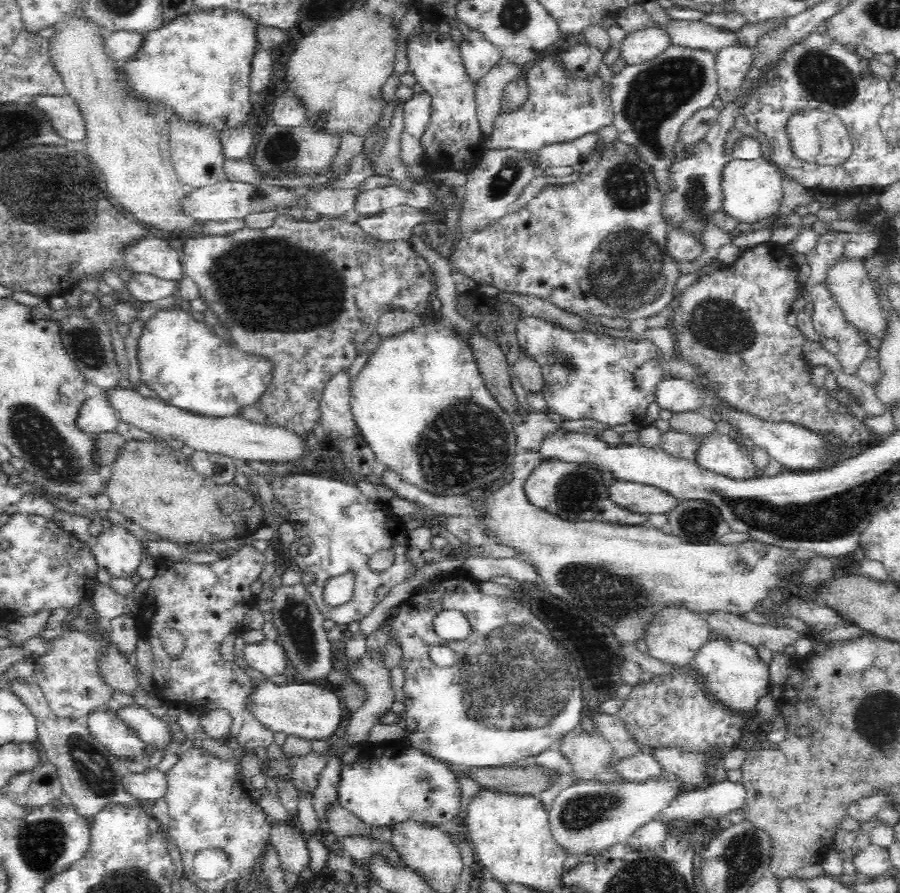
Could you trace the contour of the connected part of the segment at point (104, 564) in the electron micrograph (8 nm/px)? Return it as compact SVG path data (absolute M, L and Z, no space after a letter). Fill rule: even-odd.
M118 525L102 530L100 535L94 538L92 554L99 568L107 571L111 578L124 578L124 580L132 580L144 558L141 542L128 529Z

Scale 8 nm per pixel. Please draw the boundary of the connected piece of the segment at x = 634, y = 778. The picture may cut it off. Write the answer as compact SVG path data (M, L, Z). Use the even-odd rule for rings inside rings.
M640 753L632 758L618 759L616 769L626 779L626 782L640 783L652 778L659 778L663 773L666 777L671 777L662 770L654 754Z

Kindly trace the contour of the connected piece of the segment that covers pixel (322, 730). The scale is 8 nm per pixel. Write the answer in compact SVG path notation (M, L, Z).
M262 680L256 684L252 692L250 709L259 722L263 722L274 733L284 733L287 736L298 736L310 741L328 740L338 728L342 720L342 698L338 698L337 690L325 686L308 683L274 684Z

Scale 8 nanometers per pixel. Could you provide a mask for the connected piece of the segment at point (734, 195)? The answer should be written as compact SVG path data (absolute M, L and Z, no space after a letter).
M760 157L756 160L740 160L732 158L722 168L722 180L720 180L721 209L739 223L762 220L774 215L780 208L782 200L782 170L772 161Z

